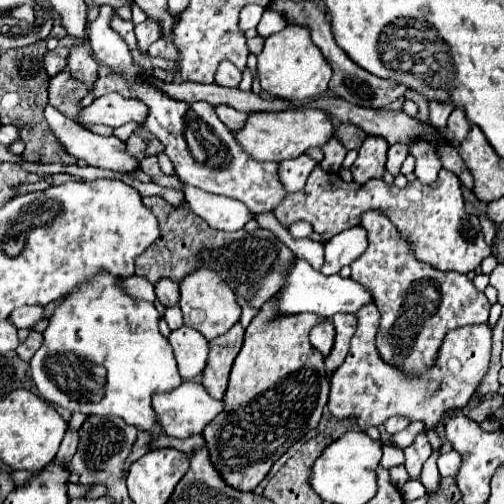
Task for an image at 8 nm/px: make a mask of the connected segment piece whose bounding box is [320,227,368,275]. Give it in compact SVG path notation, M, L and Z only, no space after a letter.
M364 227L338 233L324 245L326 247L326 261L320 271L324 275L338 273L344 265L350 265L356 257L360 257L364 253L366 245L368 245L368 237L364 233Z

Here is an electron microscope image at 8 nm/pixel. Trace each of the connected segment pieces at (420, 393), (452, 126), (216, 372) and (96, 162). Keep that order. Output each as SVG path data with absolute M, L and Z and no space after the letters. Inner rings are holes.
M366 303L362 309L356 311L358 327L354 337L350 339L348 357L340 365L340 369L336 369L336 373L332 373L330 377L332 387L328 409L338 419L360 419L360 427L364 431L372 425L382 425L392 415L406 415L412 421L422 421L426 429L434 431L446 411L462 409L470 401L480 379L488 371L492 331L488 323L468 325L450 331L448 337L444 337L444 345L440 347L440 357L436 359L436 365L428 369L430 373L422 373L420 377L404 377L400 369L384 365L384 361L380 361L380 355L376 353L374 333L380 323L378 315L380 313L374 303Z
M456 107L454 113L448 117L448 131L454 135L456 143L462 143L464 137L468 135L468 129L470 129L470 123L468 123L468 119L464 115L464 109Z
M236 323L228 333L210 341L210 355L202 373L202 385L214 399L222 399L226 393L228 375L236 355L240 353L242 341L244 341L242 323Z
M46 105L46 119L48 119L48 125L50 125L50 129L52 129L52 133L56 135L56 139L66 147L66 151L70 153L70 155L74 155L76 159L84 159L84 161L88 161L88 165L92 165L92 167L102 167L102 169L110 169L110 171L120 171L120 173L134 173L134 171L138 171L138 161L136 161L136 157L132 157L132 155L128 155L126 153L126 145L120 141L120 139L116 139L114 135L110 135L110 137L102 137L102 135L94 135L94 133L90 133L88 129L84 129L84 127L80 127L80 125L76 125L74 121L70 121L68 117L64 117L60 111L56 111L52 105Z

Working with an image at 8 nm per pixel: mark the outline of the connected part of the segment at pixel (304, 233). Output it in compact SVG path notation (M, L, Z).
M302 221L292 223L292 227L288 227L288 231L290 231L290 235L292 235L294 239L300 239L300 237L310 237L310 235L312 235L312 227L310 227L308 223L302 223Z

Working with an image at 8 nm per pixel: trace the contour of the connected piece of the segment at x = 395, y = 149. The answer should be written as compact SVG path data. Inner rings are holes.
M394 143L394 145L390 145L386 169L388 169L392 175L398 175L398 173L400 173L400 165L402 165L404 159L406 159L406 145L404 145L404 143Z

